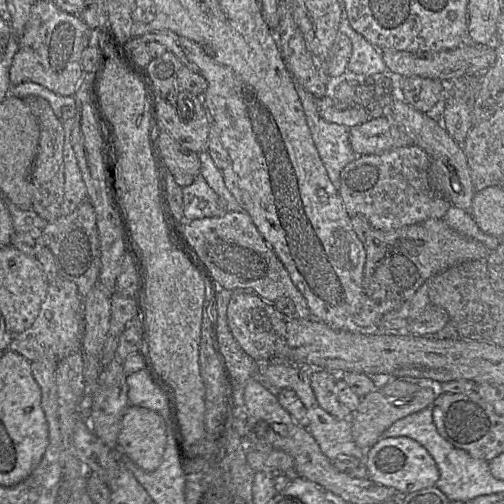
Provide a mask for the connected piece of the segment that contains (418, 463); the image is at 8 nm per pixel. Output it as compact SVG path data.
M406 436L382 437L375 445L366 450L364 458L360 460L367 468L370 480L383 486L394 488L401 495L436 486L440 477L437 464L430 453L421 444Z

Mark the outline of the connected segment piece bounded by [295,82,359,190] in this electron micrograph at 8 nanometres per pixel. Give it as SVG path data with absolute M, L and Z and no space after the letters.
M295 82L295 88L303 106L303 110L306 116L307 124L309 126L313 142L317 148L322 163L328 173L328 176L332 184L338 190L340 183L340 173L342 169L351 161L356 159L359 155L356 154L349 141L350 127L340 125L336 123L330 123L320 117L317 110L318 98L305 90L300 84Z

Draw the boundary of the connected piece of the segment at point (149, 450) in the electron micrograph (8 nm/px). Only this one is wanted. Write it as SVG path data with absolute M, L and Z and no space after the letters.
M129 405L117 438L119 452L145 471L156 470L166 447L167 425L159 413Z

